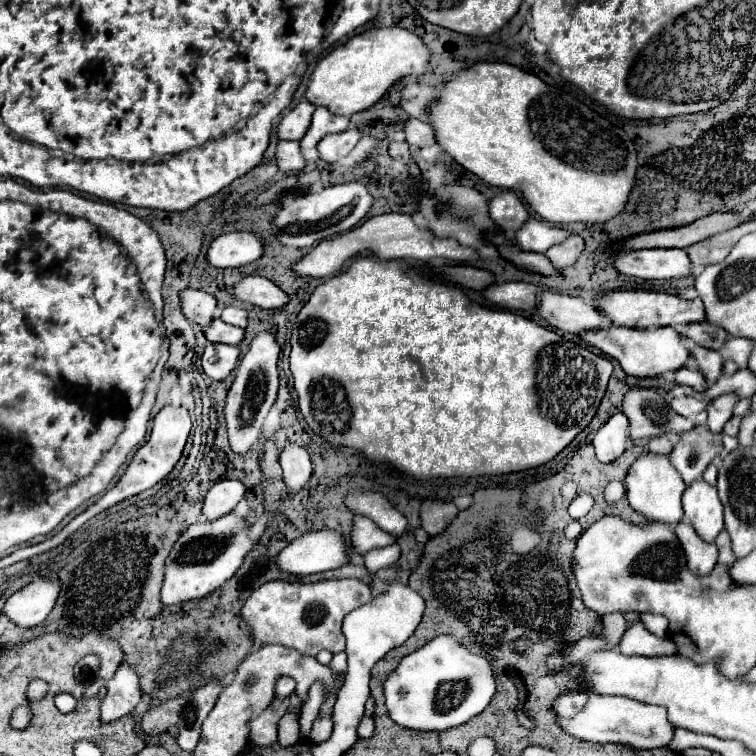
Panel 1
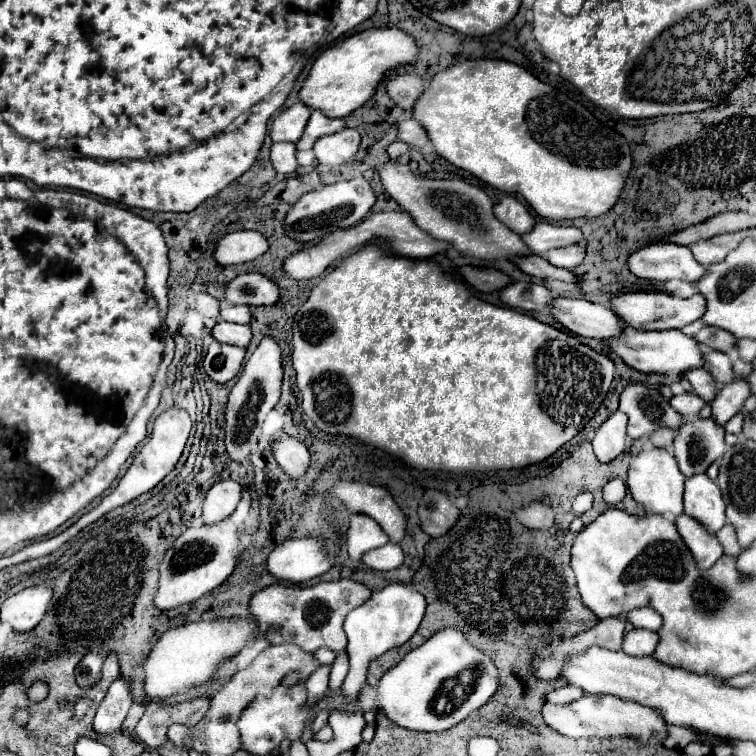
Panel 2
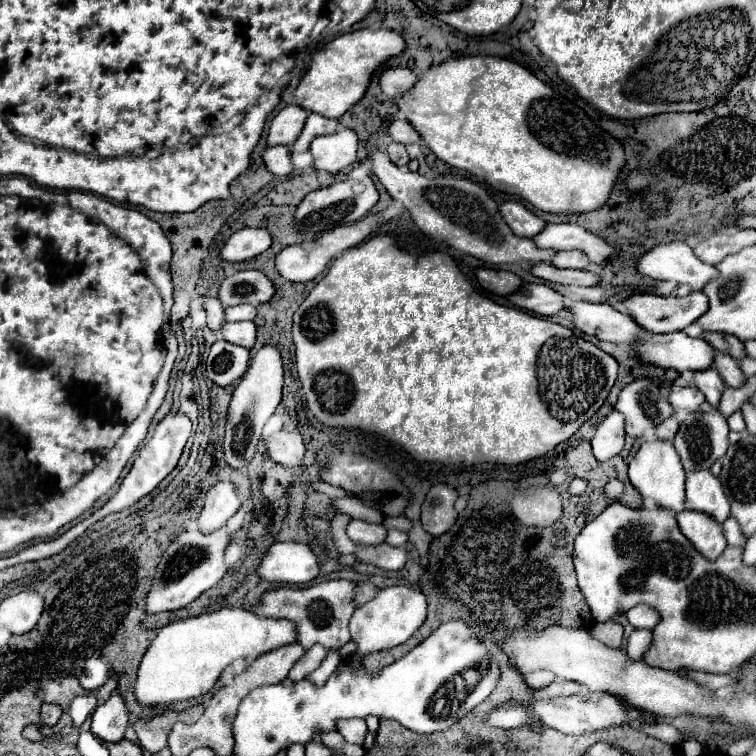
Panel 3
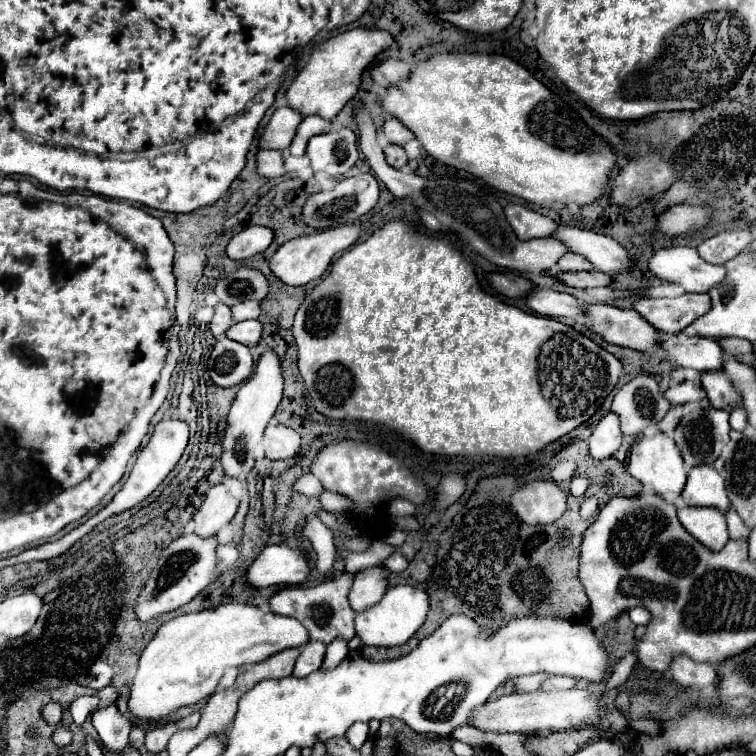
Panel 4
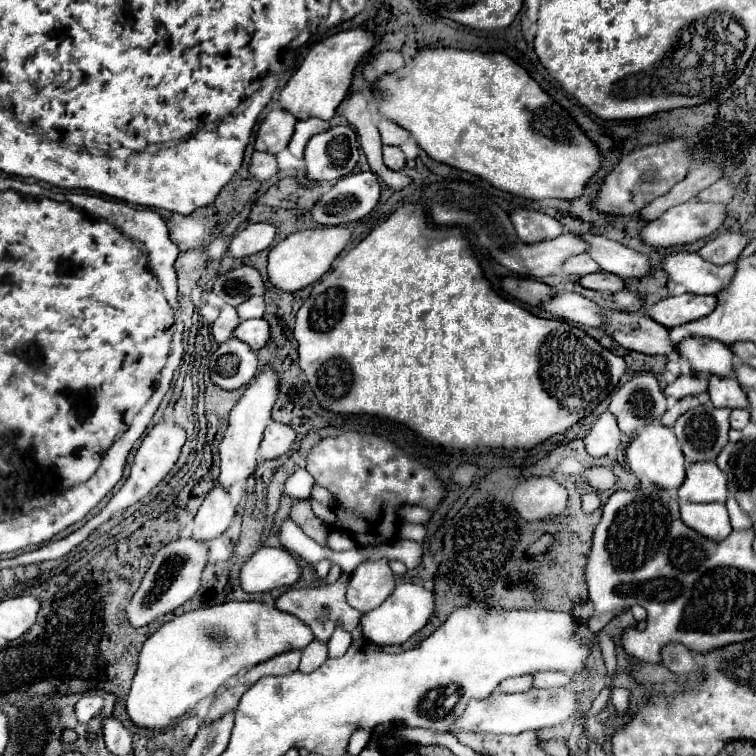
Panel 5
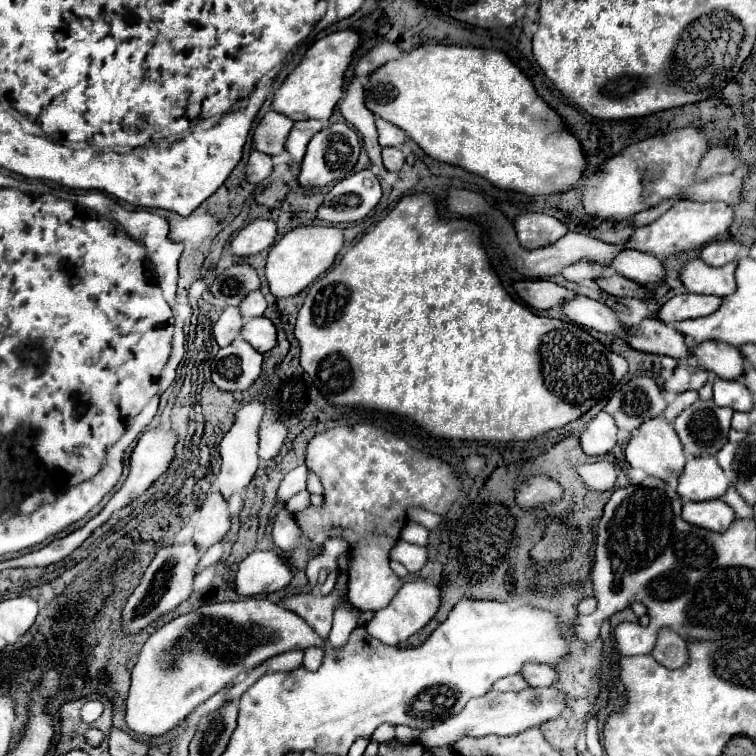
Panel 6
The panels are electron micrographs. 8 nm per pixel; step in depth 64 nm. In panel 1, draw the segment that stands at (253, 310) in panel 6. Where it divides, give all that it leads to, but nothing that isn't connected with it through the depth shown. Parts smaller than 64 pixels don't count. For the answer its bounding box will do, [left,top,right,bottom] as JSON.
[220,306,248,328]

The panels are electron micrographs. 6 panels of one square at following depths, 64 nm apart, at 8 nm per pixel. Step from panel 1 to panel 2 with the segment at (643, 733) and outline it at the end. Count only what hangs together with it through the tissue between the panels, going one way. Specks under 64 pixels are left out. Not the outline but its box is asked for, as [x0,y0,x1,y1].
[542,694,666,742]

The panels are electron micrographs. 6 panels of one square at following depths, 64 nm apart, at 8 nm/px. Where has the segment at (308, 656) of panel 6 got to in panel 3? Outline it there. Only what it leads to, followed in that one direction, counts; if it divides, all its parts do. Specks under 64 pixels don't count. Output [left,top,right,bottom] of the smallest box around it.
[288,644,328,680]

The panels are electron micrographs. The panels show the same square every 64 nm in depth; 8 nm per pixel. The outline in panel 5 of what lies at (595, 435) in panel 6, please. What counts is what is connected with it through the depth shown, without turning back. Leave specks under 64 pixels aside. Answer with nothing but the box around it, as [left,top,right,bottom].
[584,412,620,458]

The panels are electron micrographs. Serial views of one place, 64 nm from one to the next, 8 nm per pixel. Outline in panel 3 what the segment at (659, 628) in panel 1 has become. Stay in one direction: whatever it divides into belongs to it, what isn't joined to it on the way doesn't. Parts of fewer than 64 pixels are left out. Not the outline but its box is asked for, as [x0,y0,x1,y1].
[626,606,658,630]

